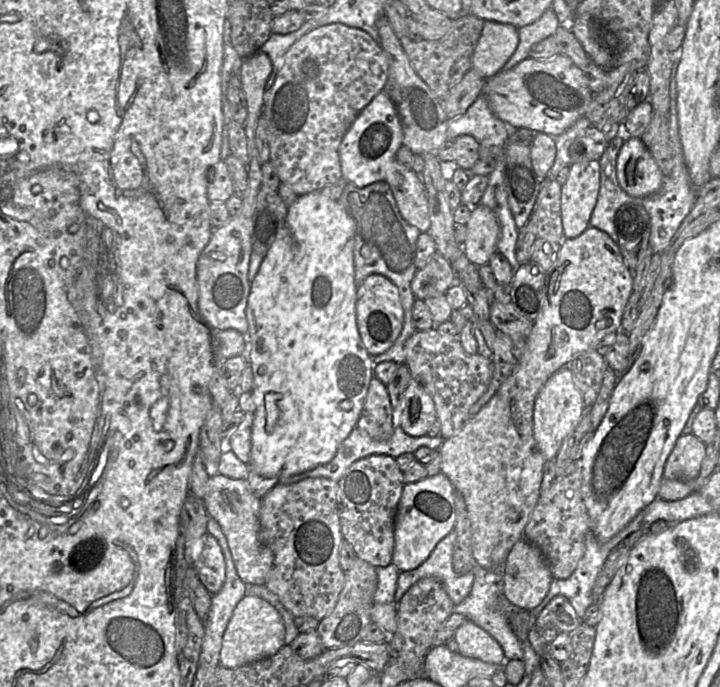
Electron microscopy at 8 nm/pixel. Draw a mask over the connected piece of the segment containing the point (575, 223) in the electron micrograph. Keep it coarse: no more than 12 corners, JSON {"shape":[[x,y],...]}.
{"shape":[[598,160],[571,163],[561,186],[564,239],[590,227]]}

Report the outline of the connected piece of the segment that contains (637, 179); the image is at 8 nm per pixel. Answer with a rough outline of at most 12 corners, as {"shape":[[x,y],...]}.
{"shape":[[641,138],[622,145],[616,175],[630,196],[658,192],[663,174]]}

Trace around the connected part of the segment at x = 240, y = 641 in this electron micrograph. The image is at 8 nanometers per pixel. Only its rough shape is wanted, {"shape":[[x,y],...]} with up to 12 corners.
{"shape":[[245,595],[225,629],[219,665],[278,652],[285,627],[266,600]]}

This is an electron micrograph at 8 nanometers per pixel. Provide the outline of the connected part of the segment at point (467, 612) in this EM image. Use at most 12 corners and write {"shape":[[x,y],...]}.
{"shape":[[476,565],[471,591],[454,612],[487,631],[506,660],[523,660],[521,643],[499,604],[502,570]]}

